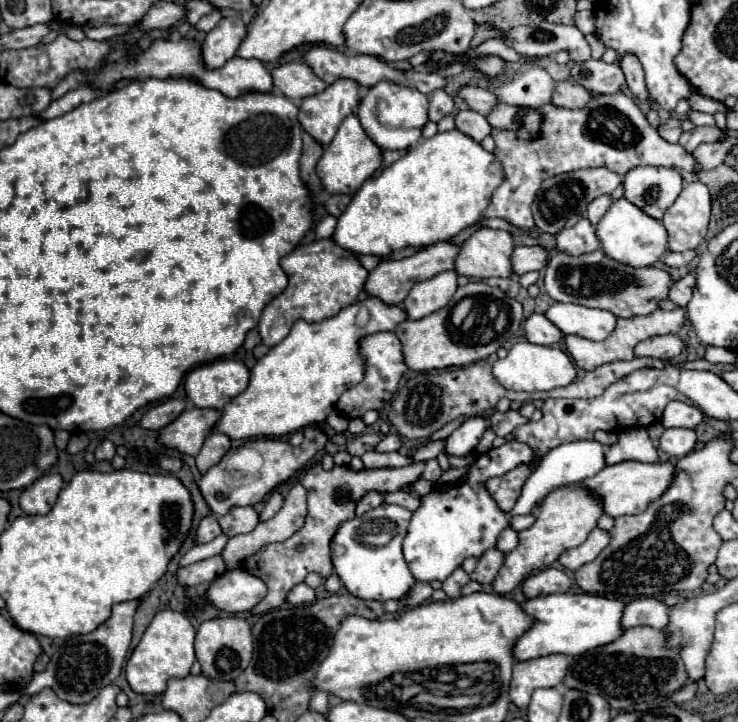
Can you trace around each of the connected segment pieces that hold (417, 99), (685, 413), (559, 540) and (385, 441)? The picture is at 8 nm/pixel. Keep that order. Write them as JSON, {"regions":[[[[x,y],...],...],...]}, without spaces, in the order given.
{"regions":[[[[383,81],[365,91],[357,107],[357,117],[373,143],[377,143],[381,149],[409,149],[421,139],[421,129],[427,123],[427,105],[429,101],[425,95],[421,95],[421,91]]],[[[671,401],[661,417],[661,425],[663,427],[681,427],[681,429],[695,429],[703,419],[701,409],[697,409],[695,405],[689,403],[681,403],[681,401]]],[[[569,485],[569,487],[553,489],[535,507],[533,515],[535,515],[535,523],[519,531],[519,545],[513,551],[505,553],[505,563],[491,583],[497,595],[511,593],[533,571],[541,571],[543,567],[549,567],[563,551],[581,545],[587,539],[589,531],[597,527],[597,519],[603,515],[603,511],[601,511],[601,501],[593,497],[587,489],[579,485]]],[[[387,435],[387,437],[383,437],[381,443],[377,445],[377,451],[381,451],[381,453],[385,453],[385,451],[399,451],[401,445],[403,445],[403,443],[401,443],[399,435]]]]}

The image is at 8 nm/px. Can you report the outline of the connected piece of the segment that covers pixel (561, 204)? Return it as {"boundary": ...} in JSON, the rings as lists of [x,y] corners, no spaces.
{"boundary":[[[605,167],[599,169],[581,169],[581,171],[573,171],[573,173],[565,173],[565,175],[555,175],[551,179],[547,179],[541,189],[539,189],[539,197],[533,201],[533,219],[535,219],[535,227],[547,235],[557,235],[565,223],[577,215],[583,213],[587,209],[587,205],[597,197],[597,195],[609,195],[619,183],[623,181],[621,175],[613,173],[613,171],[605,171]]]}

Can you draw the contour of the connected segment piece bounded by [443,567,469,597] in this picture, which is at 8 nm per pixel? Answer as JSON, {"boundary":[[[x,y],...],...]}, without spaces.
{"boundary":[[[457,567],[445,581],[443,581],[443,587],[455,587],[455,597],[459,595],[461,587],[469,583],[469,575],[463,571],[463,567]]]}

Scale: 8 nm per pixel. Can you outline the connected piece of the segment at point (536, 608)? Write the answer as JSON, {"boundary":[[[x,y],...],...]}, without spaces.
{"boundary":[[[589,593],[543,595],[537,599],[527,599],[521,607],[535,621],[515,641],[515,645],[513,645],[515,661],[529,661],[529,659],[537,659],[537,657],[553,655],[553,653],[581,655],[581,651],[601,647],[601,643],[611,643],[623,631],[621,607],[625,607],[625,605],[621,601],[607,599],[601,595],[589,595]]]}

